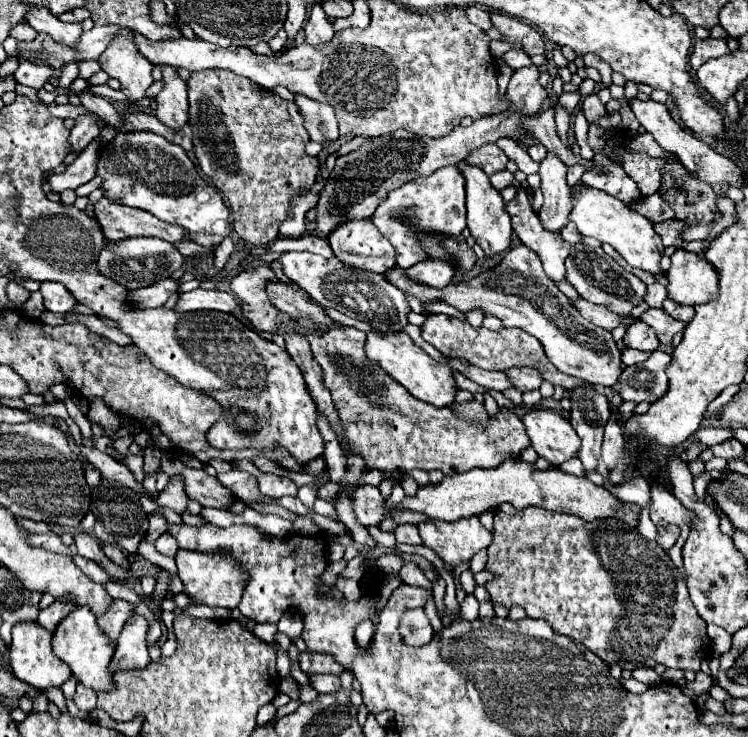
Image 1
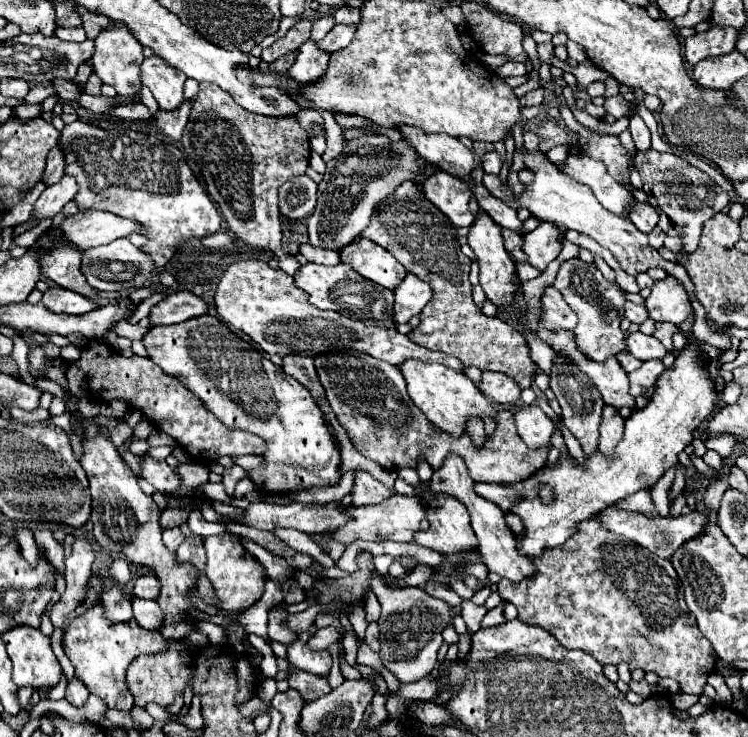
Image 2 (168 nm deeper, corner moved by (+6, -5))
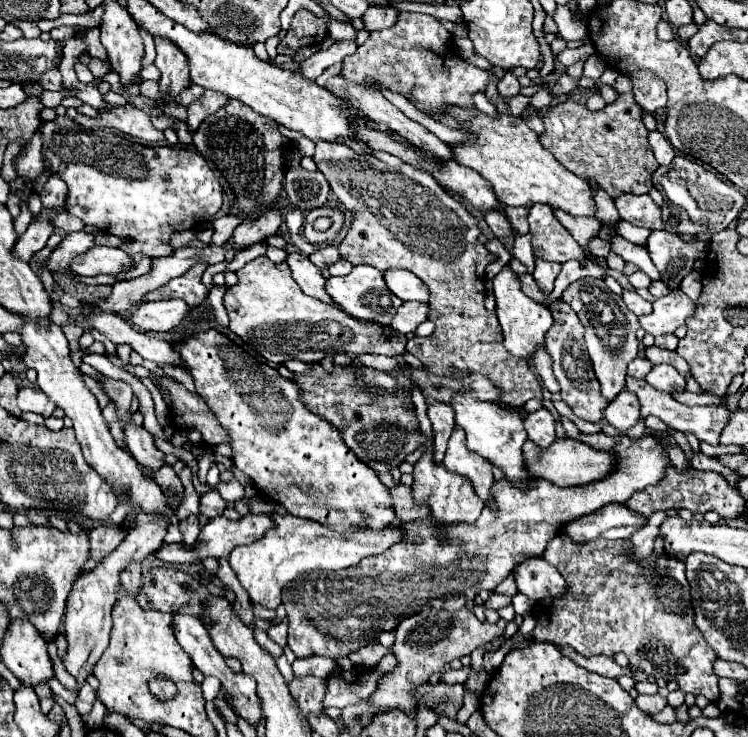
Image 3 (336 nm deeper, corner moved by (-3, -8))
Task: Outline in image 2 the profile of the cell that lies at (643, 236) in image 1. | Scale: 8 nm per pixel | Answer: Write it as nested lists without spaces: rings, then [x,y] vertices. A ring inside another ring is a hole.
[[[523,147],[523,157],[525,157],[525,169],[533,173],[533,183],[525,185],[525,191],[517,197],[513,195],[513,189],[509,187],[507,181],[501,181],[499,177],[495,175],[489,175],[485,173],[483,177],[483,185],[489,189],[489,193],[493,193],[493,197],[499,197],[501,201],[505,201],[509,207],[513,209],[519,209],[519,207],[525,207],[531,211],[533,217],[541,219],[541,221],[553,221],[553,223],[561,223],[565,225],[567,229],[575,229],[591,239],[595,239],[599,245],[603,245],[605,249],[609,249],[613,253],[613,257],[619,261],[621,269],[629,275],[639,275],[639,273],[645,273],[647,269],[651,267],[661,267],[665,269],[668,274],[672,274],[678,279],[684,286],[694,311],[695,322],[693,326],[693,333],[700,341],[707,344],[716,346],[722,350],[729,350],[732,346],[731,340],[718,333],[711,332],[711,329],[706,324],[706,312],[703,306],[697,301],[694,294],[694,285],[684,269],[679,264],[666,261],[649,245],[649,239],[645,233],[641,233],[629,219],[623,219],[623,217],[617,217],[613,213],[609,213],[599,201],[597,197],[593,195],[593,191],[579,183],[579,181],[573,181],[573,177],[561,173],[545,153],[541,151],[527,151]]]

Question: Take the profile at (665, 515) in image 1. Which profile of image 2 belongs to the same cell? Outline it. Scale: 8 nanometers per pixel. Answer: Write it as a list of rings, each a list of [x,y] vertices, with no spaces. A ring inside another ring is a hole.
[[[643,489],[643,491],[637,491],[621,501],[615,503],[619,509],[625,509],[625,511],[641,511],[643,515],[647,517],[657,517],[657,511],[653,507],[653,499],[651,499],[651,491],[649,489]]]

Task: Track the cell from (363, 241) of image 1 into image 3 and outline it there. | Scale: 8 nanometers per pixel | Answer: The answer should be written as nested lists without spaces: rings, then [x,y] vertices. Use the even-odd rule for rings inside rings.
[[[402,268],[386,270],[384,280],[386,280],[386,286],[390,288],[390,292],[394,292],[404,302],[406,300],[418,300],[418,302],[428,300],[426,284],[408,270],[402,270]]]

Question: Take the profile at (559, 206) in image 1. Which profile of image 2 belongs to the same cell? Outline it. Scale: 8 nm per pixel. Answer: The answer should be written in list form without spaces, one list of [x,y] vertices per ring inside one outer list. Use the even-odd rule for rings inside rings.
[[[539,223],[539,227],[523,237],[523,253],[527,255],[527,261],[539,269],[545,271],[545,267],[557,259],[561,253],[561,243],[559,243],[559,231],[553,223]]]

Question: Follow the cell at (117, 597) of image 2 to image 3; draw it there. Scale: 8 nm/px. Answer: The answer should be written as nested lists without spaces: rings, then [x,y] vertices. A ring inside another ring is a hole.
[[[138,562],[138,564],[130,564],[130,568],[126,568],[126,572],[122,572],[122,576],[120,576],[124,590],[130,592],[132,596],[136,596],[140,586],[142,586],[142,580],[140,580],[142,576],[140,574],[142,574],[142,564]]]

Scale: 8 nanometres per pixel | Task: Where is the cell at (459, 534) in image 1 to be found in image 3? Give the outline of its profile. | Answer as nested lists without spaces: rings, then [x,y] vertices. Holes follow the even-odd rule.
[[[432,448],[414,464],[414,484],[412,484],[412,494],[416,502],[424,502],[428,506],[428,518],[432,518],[434,522],[438,522],[438,526],[452,526],[458,522],[476,522],[478,516],[484,510],[482,500],[478,500],[478,496],[474,496],[472,488],[470,488],[470,480],[466,480],[464,476],[452,474],[446,468],[442,468],[442,464],[434,464],[432,462]]]

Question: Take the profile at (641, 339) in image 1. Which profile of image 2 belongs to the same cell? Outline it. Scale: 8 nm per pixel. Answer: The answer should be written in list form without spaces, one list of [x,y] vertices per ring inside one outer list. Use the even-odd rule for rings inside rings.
[[[631,333],[627,337],[627,349],[633,357],[641,361],[649,359],[663,359],[667,355],[667,349],[653,337],[653,335],[643,335],[643,333]]]

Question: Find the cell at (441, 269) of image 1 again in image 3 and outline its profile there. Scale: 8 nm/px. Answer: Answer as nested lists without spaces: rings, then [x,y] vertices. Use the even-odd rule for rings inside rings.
[[[404,302],[398,308],[398,312],[394,314],[392,328],[396,332],[410,334],[418,328],[418,324],[428,320],[428,314],[430,314],[430,304],[428,302]]]

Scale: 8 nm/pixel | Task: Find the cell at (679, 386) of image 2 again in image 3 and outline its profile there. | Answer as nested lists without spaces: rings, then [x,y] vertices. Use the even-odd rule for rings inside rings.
[[[642,434],[640,438],[630,436],[618,436],[614,448],[610,454],[614,460],[614,470],[592,484],[582,486],[554,486],[548,480],[534,480],[528,484],[528,488],[514,486],[508,478],[496,480],[492,484],[492,492],[498,504],[498,514],[484,508],[482,516],[474,524],[454,524],[454,528],[438,530],[436,524],[428,518],[416,520],[410,524],[404,524],[410,538],[420,536],[422,542],[414,544],[412,540],[394,544],[384,554],[368,556],[362,562],[358,562],[354,568],[336,572],[336,580],[332,584],[288,584],[282,592],[282,602],[286,606],[286,614],[290,620],[288,628],[288,648],[298,658],[310,658],[310,656],[322,656],[322,658],[344,658],[350,652],[358,650],[368,642],[370,636],[378,636],[380,630],[394,630],[398,626],[398,620],[402,616],[410,616],[414,612],[420,612],[424,606],[434,608],[446,608],[446,610],[462,610],[470,600],[474,600],[476,592],[480,590],[494,590],[508,574],[514,570],[516,564],[530,560],[530,558],[542,558],[542,552],[546,550],[548,542],[556,538],[564,530],[564,526],[576,518],[582,518],[590,512],[596,512],[598,508],[612,504],[612,502],[626,502],[632,494],[642,492],[646,486],[656,486],[670,466],[670,458],[666,454],[666,448],[656,436]],[[448,538],[446,546],[440,546],[440,540]]]

